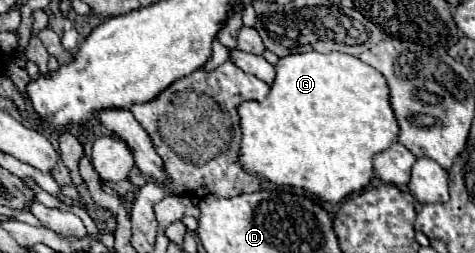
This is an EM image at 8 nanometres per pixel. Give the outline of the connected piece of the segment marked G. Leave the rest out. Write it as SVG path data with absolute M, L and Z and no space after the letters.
M314 50L280 58L268 98L264 102L242 102L240 124L240 164L244 170L274 184L304 188L326 202L340 202L364 190L374 178L374 156L396 142L400 134L398 120L390 106L388 82L376 68L344 52L320 54Z

